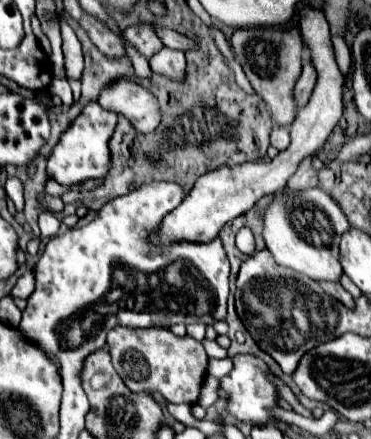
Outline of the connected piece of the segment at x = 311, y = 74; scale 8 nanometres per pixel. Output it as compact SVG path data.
M303 62L303 72L301 72L301 76L293 88L297 108L303 108L309 102L309 96L315 88L315 78L317 78L317 74L315 74L315 68L311 66L311 62Z

